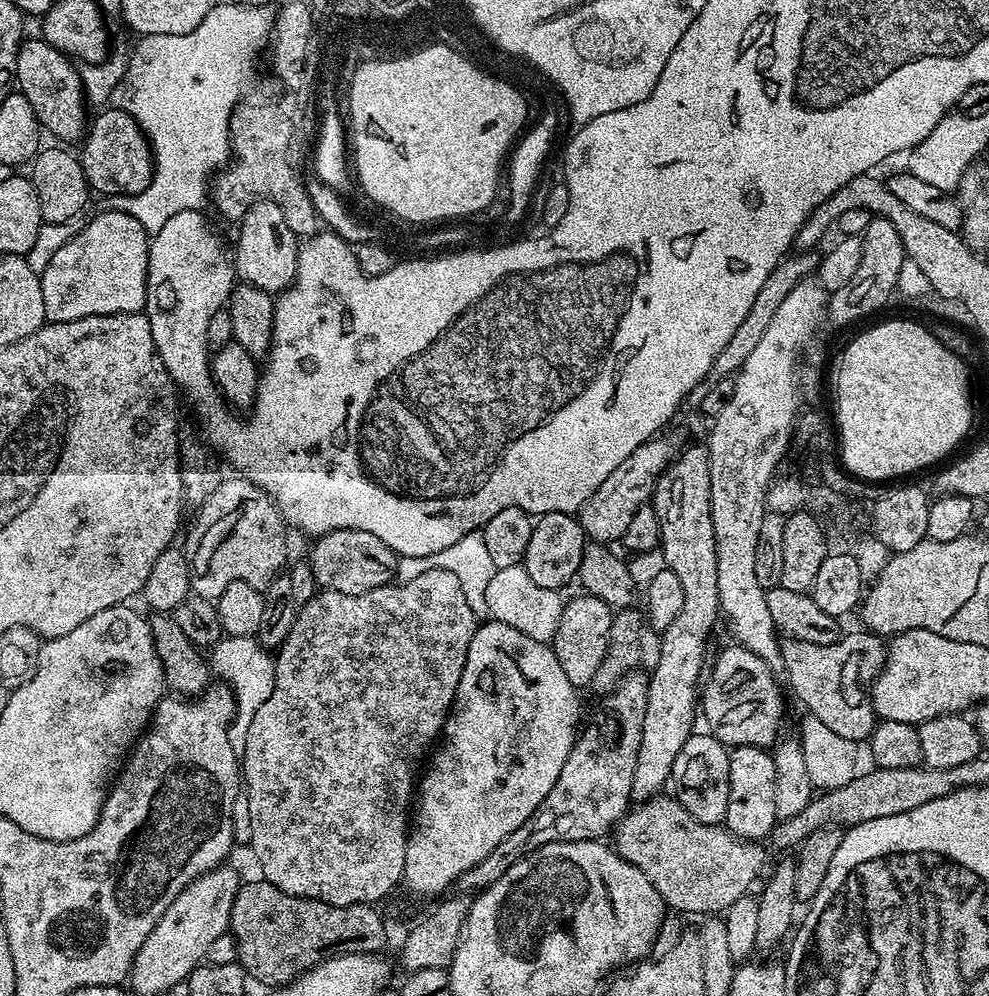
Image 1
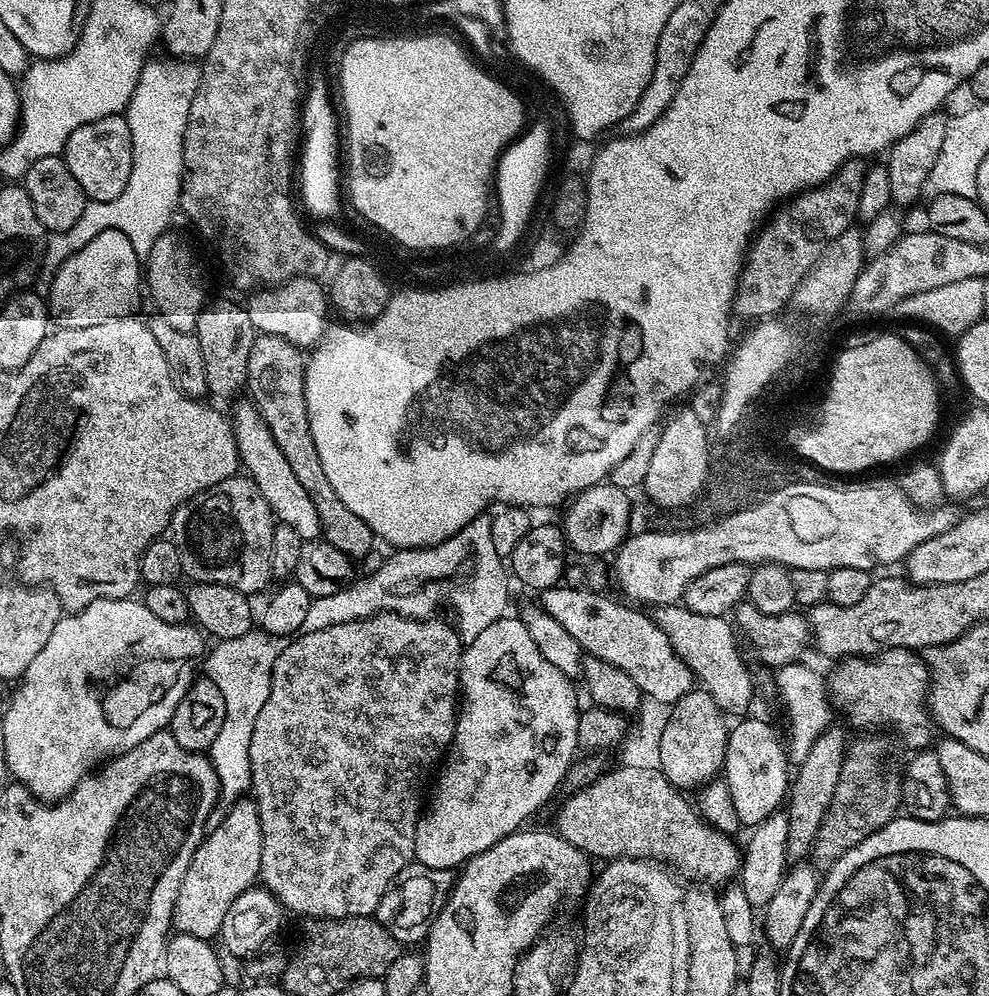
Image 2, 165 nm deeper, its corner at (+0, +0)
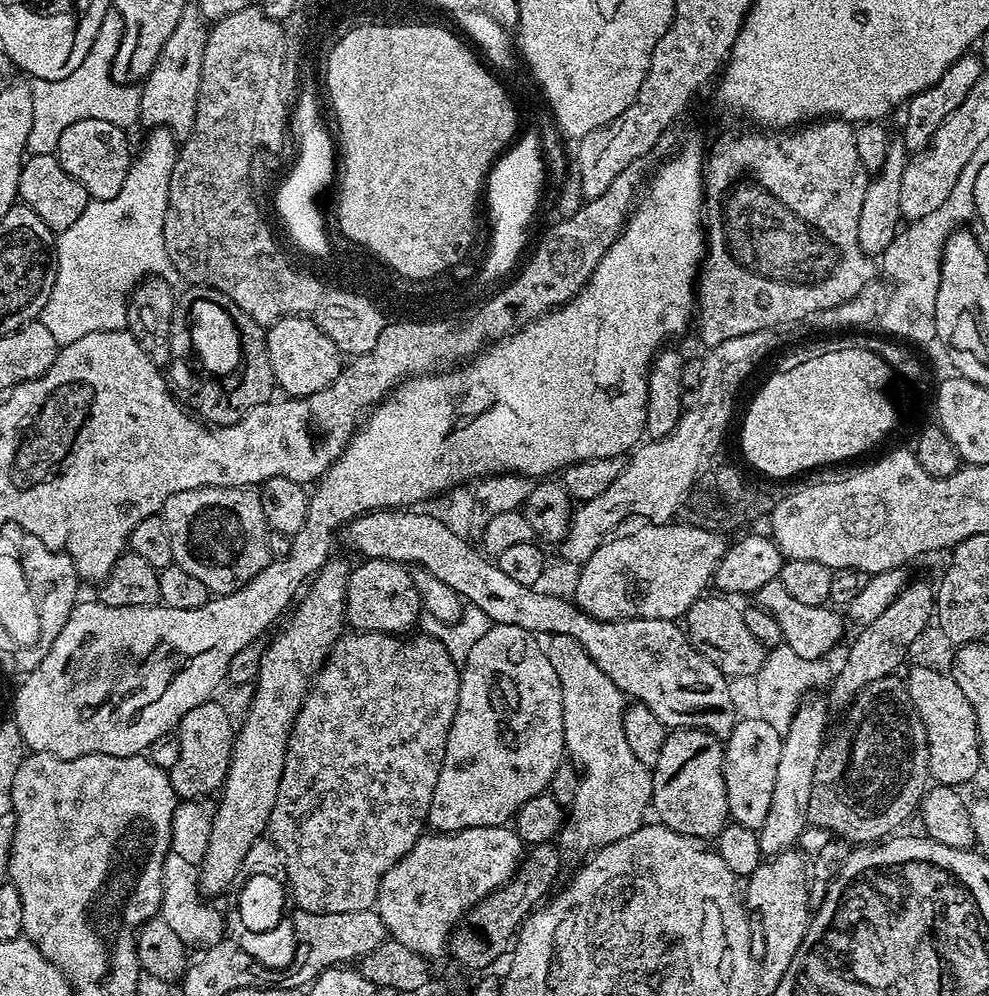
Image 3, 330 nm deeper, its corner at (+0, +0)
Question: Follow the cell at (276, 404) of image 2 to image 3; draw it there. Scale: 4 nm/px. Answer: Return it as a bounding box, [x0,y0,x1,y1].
[344,560,422,634]

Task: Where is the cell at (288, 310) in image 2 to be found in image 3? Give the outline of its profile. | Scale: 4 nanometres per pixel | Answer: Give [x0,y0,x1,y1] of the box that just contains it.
[267,315,342,397]

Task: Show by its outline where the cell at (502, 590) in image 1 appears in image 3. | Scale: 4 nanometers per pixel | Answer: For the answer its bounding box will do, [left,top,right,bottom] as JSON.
[547,634,652,862]

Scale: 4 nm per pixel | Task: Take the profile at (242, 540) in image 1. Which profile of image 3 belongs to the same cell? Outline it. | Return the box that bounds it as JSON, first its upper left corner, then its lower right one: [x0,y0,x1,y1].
[162,487,270,596]

